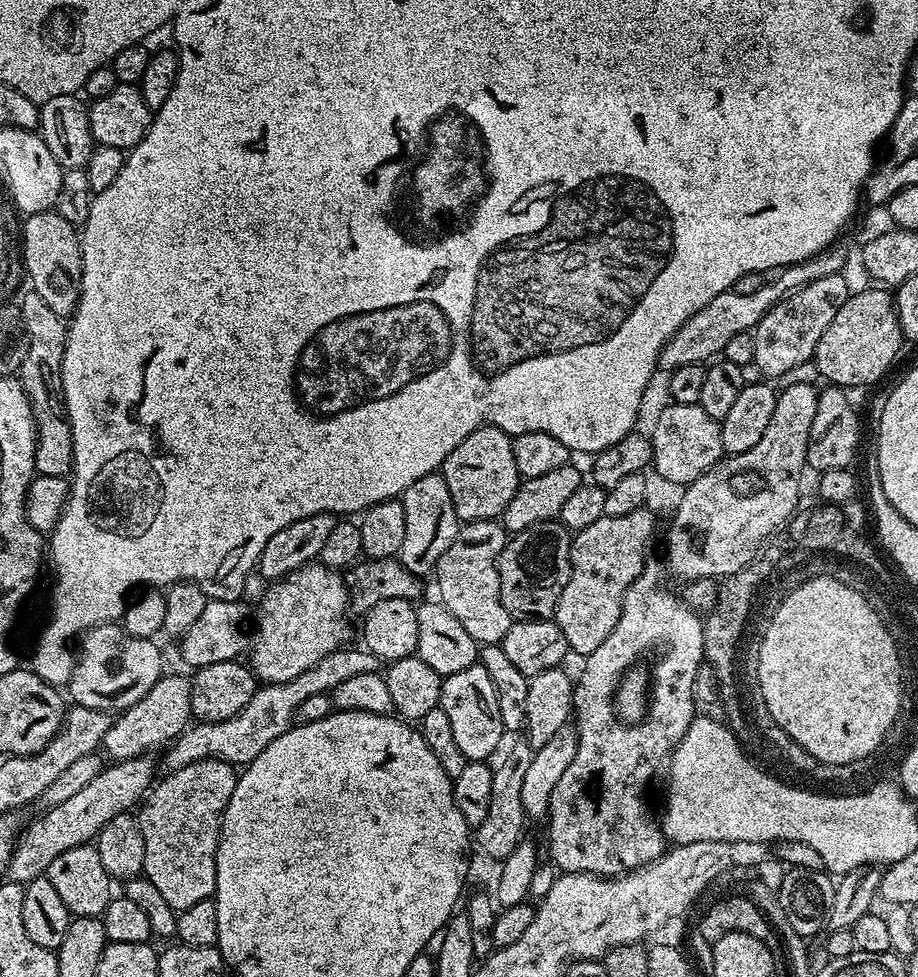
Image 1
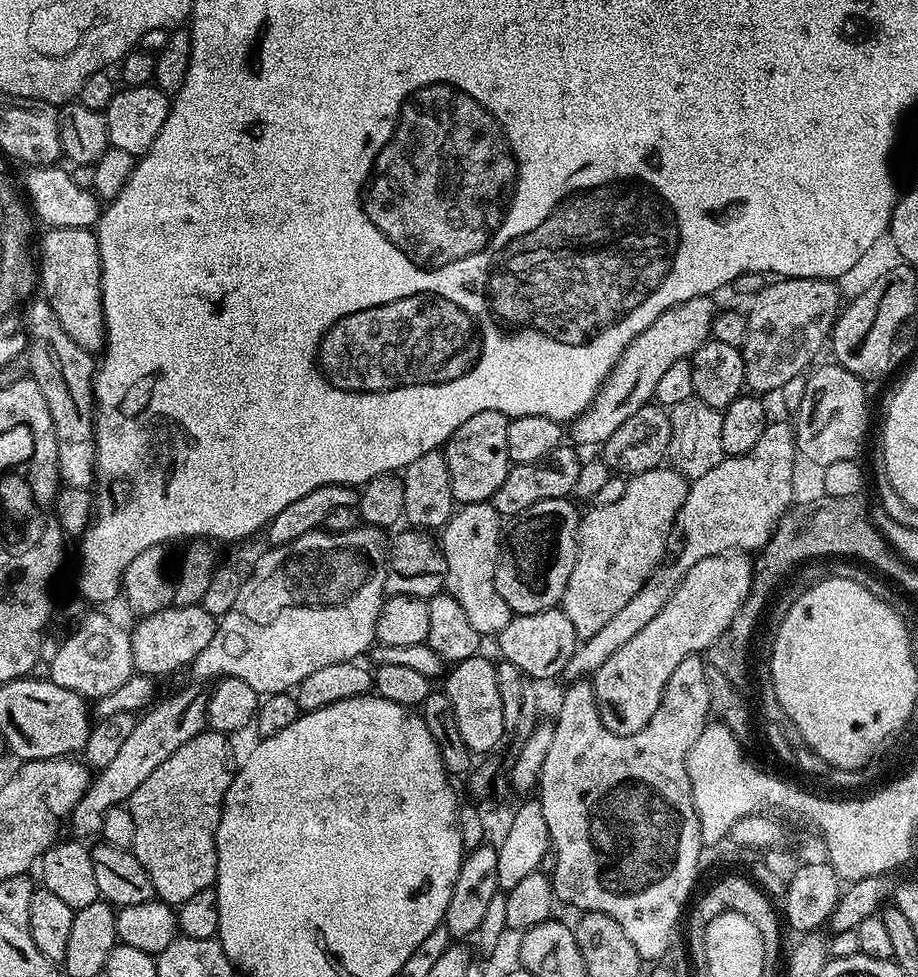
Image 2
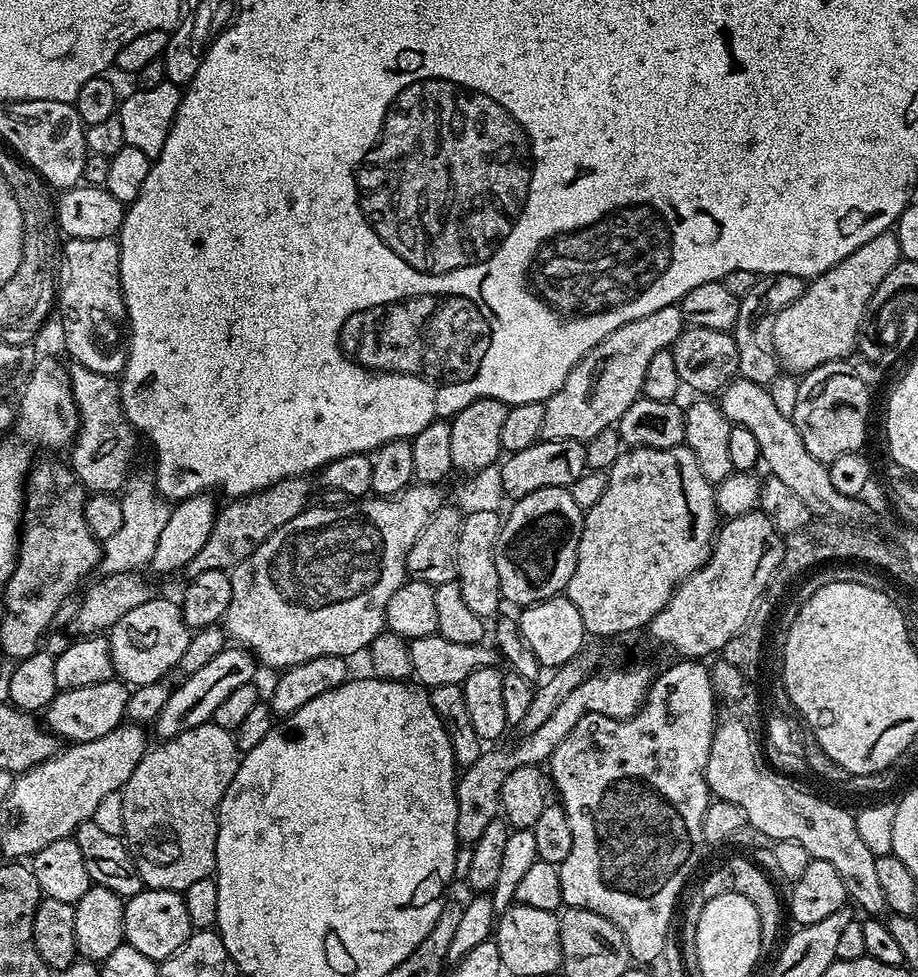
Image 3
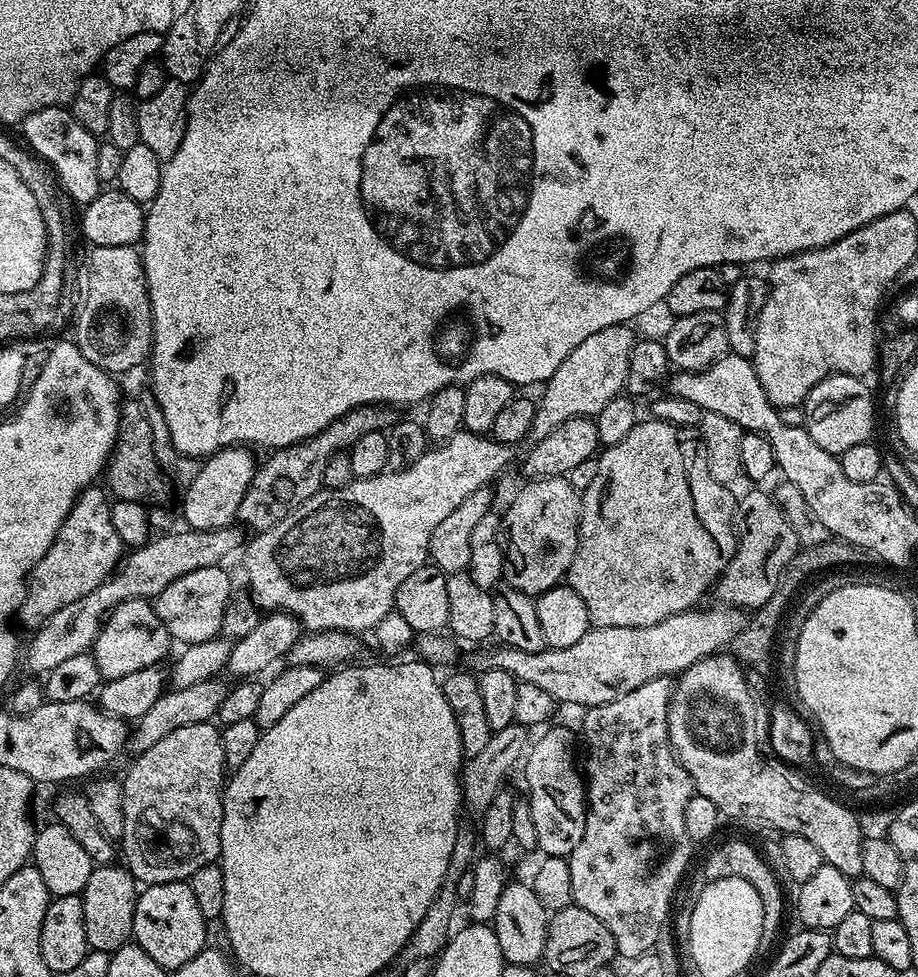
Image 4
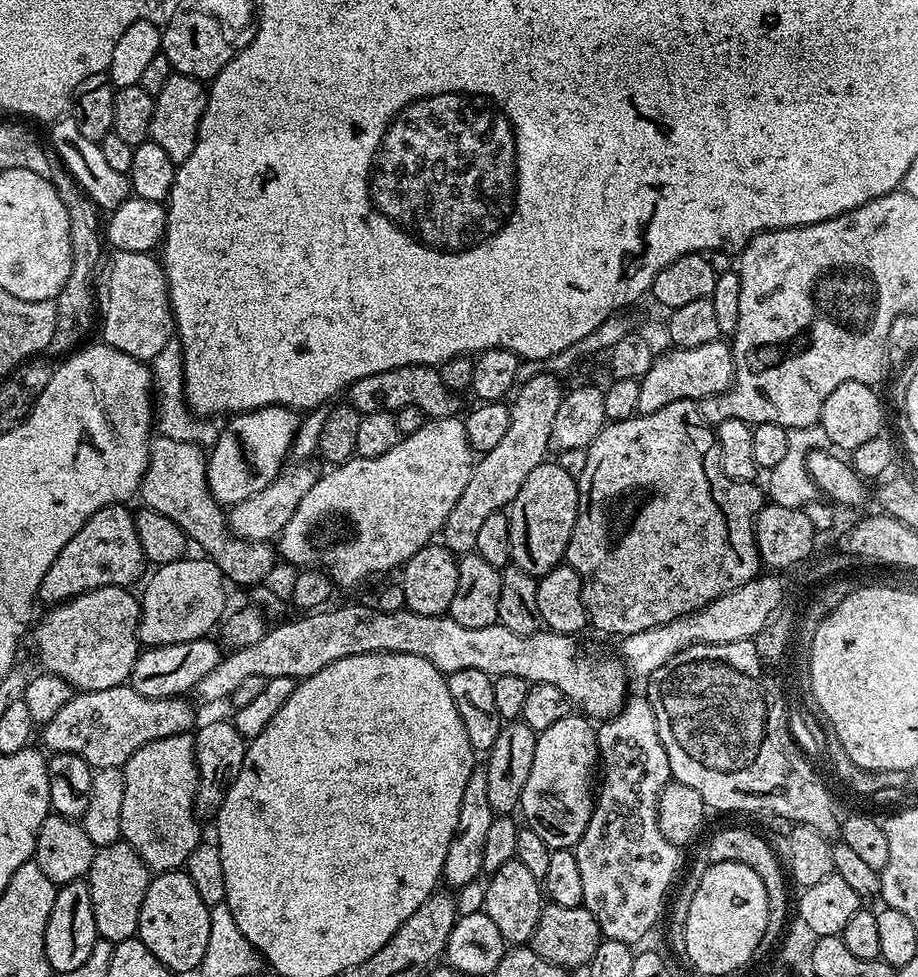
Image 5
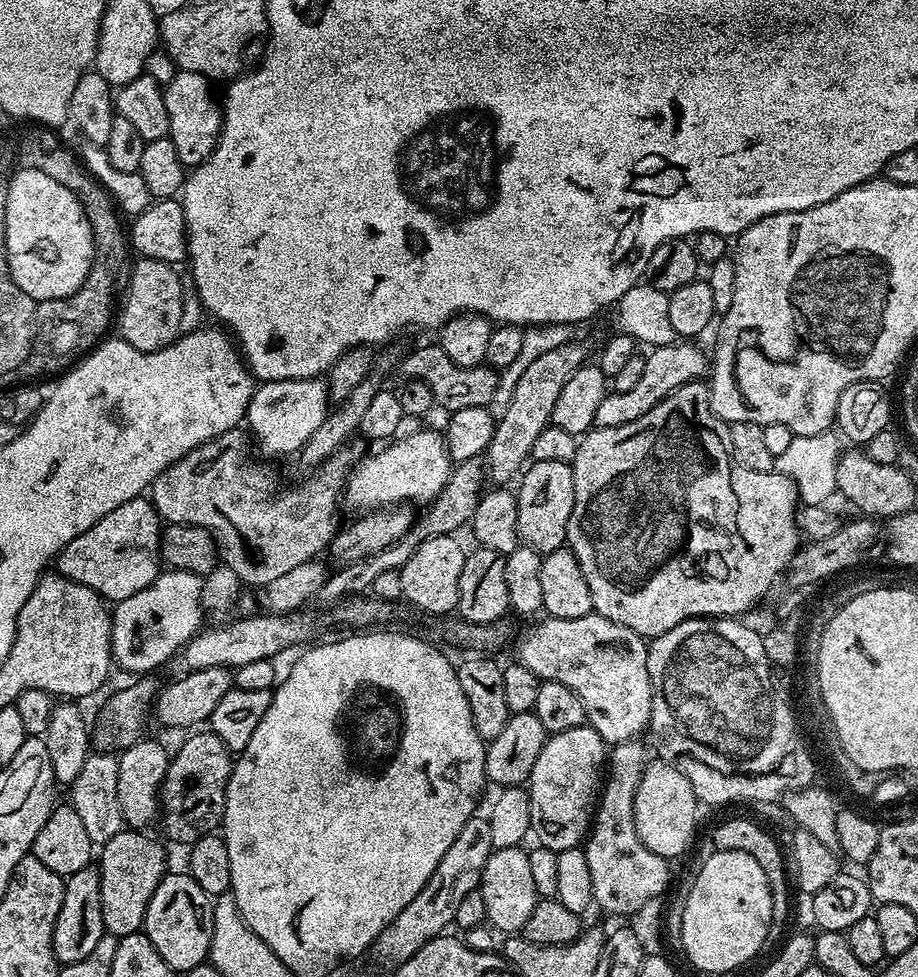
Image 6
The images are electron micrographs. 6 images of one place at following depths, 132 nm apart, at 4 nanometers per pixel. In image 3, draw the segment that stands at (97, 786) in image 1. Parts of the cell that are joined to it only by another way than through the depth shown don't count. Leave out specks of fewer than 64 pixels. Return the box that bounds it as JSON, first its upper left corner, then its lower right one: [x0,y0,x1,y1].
[154,646,258,741]

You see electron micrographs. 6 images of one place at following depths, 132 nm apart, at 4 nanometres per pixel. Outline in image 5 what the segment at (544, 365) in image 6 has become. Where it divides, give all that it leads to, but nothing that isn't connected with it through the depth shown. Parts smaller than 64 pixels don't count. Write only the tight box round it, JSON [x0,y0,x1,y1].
[442,373,566,554]

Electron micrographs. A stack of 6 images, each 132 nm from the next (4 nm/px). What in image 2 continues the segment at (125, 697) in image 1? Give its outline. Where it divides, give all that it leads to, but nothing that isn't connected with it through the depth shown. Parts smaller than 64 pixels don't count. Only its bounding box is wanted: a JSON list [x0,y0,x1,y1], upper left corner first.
[46,611,136,698]

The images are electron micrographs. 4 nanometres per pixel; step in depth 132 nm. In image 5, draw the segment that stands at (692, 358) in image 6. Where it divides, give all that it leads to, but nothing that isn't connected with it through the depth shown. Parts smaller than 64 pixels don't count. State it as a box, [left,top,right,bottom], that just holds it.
[638,339,733,413]

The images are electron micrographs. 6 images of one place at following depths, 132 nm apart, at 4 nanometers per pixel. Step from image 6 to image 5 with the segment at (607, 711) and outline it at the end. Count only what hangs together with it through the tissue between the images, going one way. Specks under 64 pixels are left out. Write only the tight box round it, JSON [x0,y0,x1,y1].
[195,603,630,722]

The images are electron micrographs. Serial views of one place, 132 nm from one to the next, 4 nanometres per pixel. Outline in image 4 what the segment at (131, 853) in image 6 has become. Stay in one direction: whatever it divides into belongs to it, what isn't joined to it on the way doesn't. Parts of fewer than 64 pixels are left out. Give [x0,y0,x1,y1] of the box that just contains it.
[82,862,138,954]

